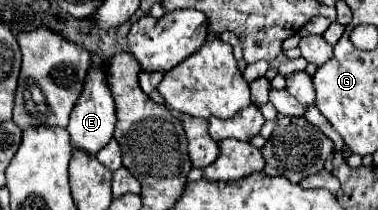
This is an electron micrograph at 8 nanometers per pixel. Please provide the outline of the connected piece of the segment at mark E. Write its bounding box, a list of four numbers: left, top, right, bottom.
[67,55,115,155]

